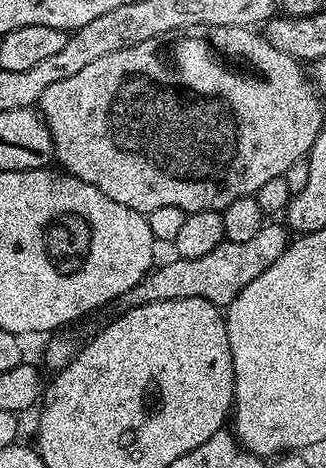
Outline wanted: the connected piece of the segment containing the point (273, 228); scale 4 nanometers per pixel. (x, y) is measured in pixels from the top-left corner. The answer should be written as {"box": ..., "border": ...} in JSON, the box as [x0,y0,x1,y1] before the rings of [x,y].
{"box":[120,222,288,308],"border":[[[278,222],[263,223],[260,234],[254,235],[248,242],[232,242],[225,239],[220,246],[216,246],[216,250],[212,250],[212,254],[183,260],[170,258],[163,268],[155,267],[147,272],[143,280],[136,282],[132,290],[124,293],[120,297],[121,307],[135,308],[152,302],[168,302],[180,298],[204,298],[219,306],[229,306],[236,294],[240,294],[240,290],[248,286],[248,282],[260,278],[260,274],[264,274],[264,270],[268,270],[268,266],[272,266],[272,262],[276,262],[280,254],[284,254],[288,232],[281,223],[274,223]]]}

